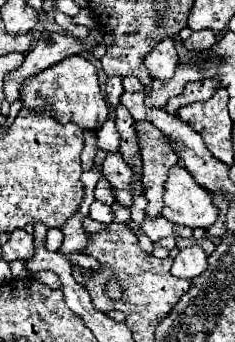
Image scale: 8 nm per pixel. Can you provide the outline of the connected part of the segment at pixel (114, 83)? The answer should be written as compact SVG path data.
M109 77L109 79L107 79L107 85L105 85L105 97L107 97L107 101L109 101L113 107L117 107L119 97L121 97L121 93L123 93L121 81L123 81L123 77Z

